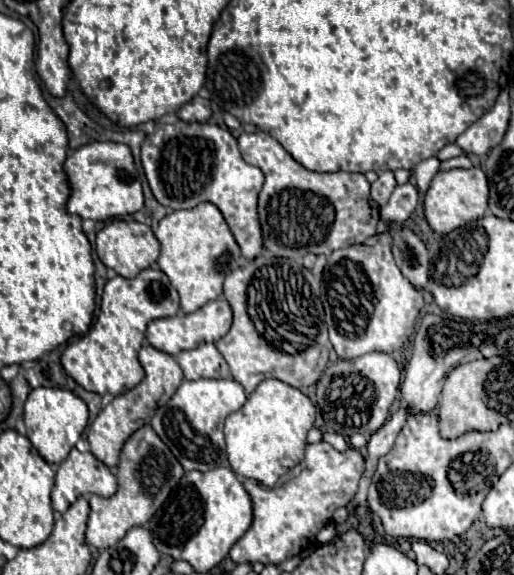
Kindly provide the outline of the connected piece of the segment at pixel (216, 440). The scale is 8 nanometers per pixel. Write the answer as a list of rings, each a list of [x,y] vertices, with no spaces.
[[[201,378],[201,380],[183,380],[183,384],[177,388],[177,392],[173,394],[173,398],[165,404],[165,406],[159,406],[153,420],[151,420],[151,426],[153,430],[157,432],[157,436],[169,446],[169,450],[173,452],[173,456],[181,462],[181,466],[191,472],[191,470],[201,470],[201,472],[207,472],[209,468],[217,466],[217,464],[225,464],[229,466],[227,458],[225,458],[225,440],[223,440],[223,420],[231,414],[231,412],[237,412],[241,410],[241,406],[245,404],[247,396],[245,396],[245,390],[239,382],[231,380],[231,378],[225,378],[225,380],[207,380],[207,378]]]

